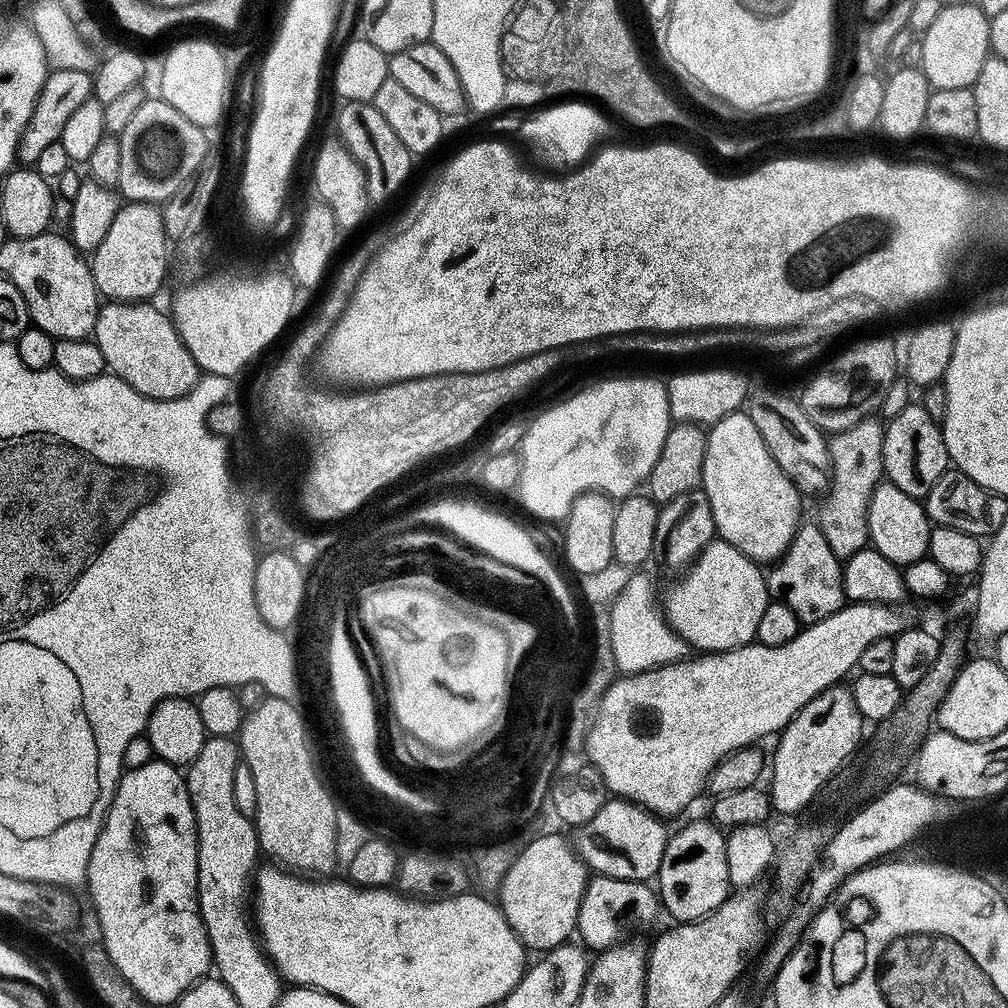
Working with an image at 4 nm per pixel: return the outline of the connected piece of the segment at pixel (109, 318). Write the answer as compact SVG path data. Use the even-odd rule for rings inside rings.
M130 300L105 303L96 319L94 339L98 350L102 350L102 358L111 375L125 380L135 392L141 392L151 400L179 400L192 391L202 375L202 369L194 362L190 350L186 350L175 324L172 323L171 315L167 311L159 312L154 305L152 302Z

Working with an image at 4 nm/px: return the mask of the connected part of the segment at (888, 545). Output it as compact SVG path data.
M881 482L874 490L868 503L867 539L870 541L871 547L876 548L878 554L882 554L882 558L886 558L891 564L897 566L907 566L925 559L928 556L928 543L932 529L933 525L928 519L927 512L924 511L923 503L917 497L906 494L902 490L898 490L898 486L887 482Z

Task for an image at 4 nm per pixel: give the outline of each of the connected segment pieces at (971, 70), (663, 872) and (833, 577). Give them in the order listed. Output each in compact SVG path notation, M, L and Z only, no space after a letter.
M979 3L948 4L944 6L930 28L919 41L922 58L919 67L924 69L929 85L933 89L972 88L982 66L990 58L990 17L980 9Z
M711 819L692 820L673 831L664 847L658 873L660 900L676 922L695 922L704 919L724 906L730 895L728 855L721 825Z
M801 523L790 546L771 568L766 576L769 597L788 606L801 625L822 622L844 607L846 597L842 560L832 548L829 533L824 533L818 525Z

